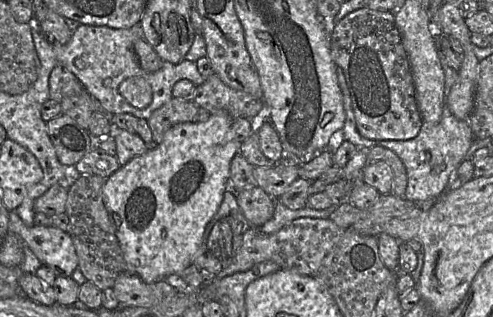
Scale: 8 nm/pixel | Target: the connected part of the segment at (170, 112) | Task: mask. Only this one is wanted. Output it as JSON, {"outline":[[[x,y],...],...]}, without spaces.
{"outline":[[[172,97],[155,110],[148,119],[153,142],[160,144],[164,134],[177,124],[203,122],[210,116],[209,111],[197,105],[194,101],[184,101]]]}

